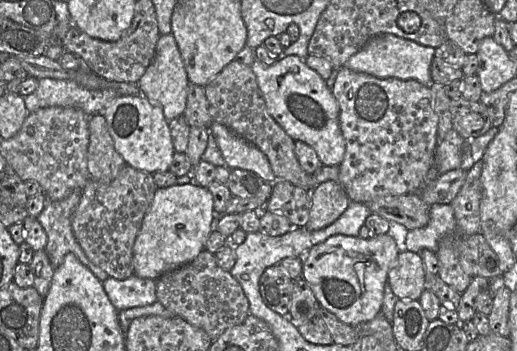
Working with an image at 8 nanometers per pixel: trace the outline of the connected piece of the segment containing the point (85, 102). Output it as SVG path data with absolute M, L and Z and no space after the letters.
M41 78L35 91L23 98L29 113L46 107L72 107L81 109L88 116L93 116L103 114L103 110L118 96L121 95L113 90L91 90L70 80Z

